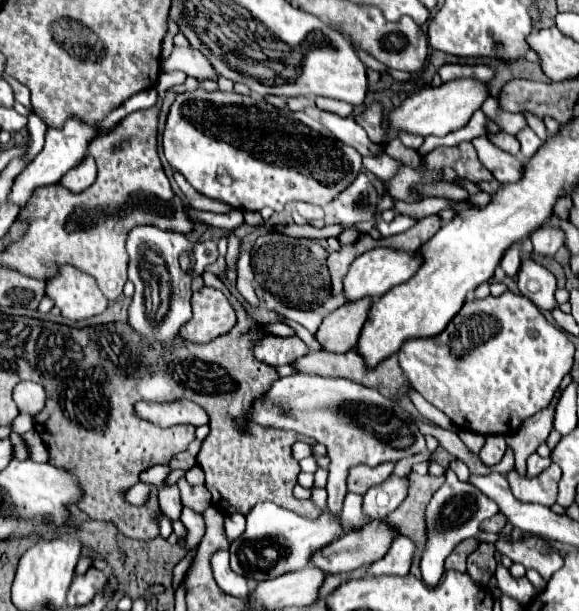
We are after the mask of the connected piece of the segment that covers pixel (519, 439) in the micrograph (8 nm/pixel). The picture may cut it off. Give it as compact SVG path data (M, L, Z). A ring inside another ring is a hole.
M551 404L547 410L541 410L535 414L535 418L527 418L523 426L507 436L507 444L515 452L515 470L517 474L527 474L527 458L537 450L541 442L549 436L549 430L553 428L553 414L555 414L555 404Z

